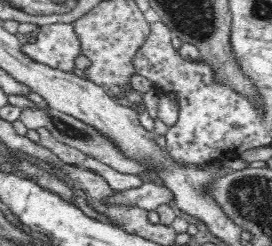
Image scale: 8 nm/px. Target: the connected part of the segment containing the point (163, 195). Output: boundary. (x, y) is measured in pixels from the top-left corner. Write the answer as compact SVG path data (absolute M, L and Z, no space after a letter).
M148 182L131 189L113 192L105 196L102 205L116 205L119 207L139 207L145 211L153 211L160 205L172 201L171 192L156 182Z

